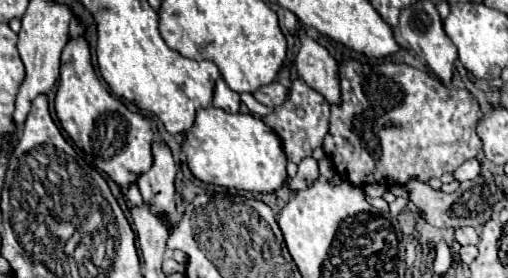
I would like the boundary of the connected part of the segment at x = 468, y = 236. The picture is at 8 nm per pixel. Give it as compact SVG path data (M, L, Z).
M459 227L455 231L455 239L461 243L461 245L477 245L479 241L479 235L473 227Z

